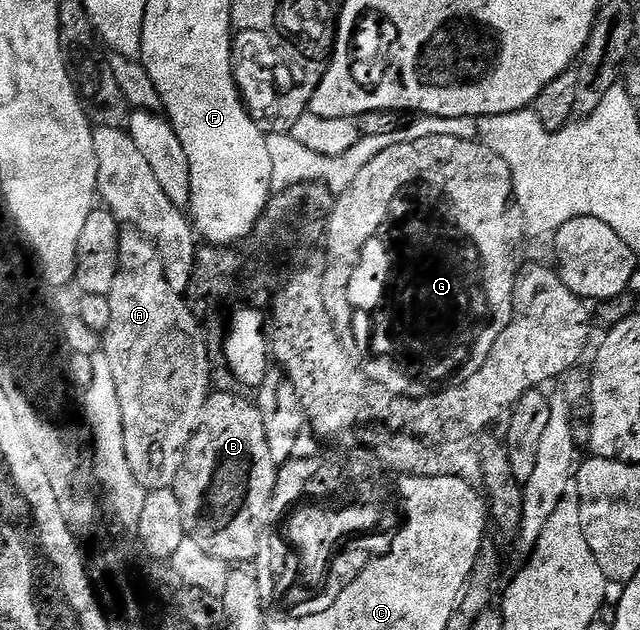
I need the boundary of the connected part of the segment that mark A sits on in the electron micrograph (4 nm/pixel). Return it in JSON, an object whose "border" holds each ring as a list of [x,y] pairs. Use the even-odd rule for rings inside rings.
{"border":[[[131,227],[121,232],[118,247],[118,275],[114,279],[114,287],[108,292],[107,299],[110,303],[110,327],[102,335],[102,351],[106,355],[106,360],[110,362],[110,372],[114,375],[114,387],[118,389],[118,407],[122,411],[122,435],[126,445],[126,463],[130,463],[130,471],[134,479],[144,490],[166,489],[175,482],[180,473],[184,462],[184,451],[190,439],[196,434],[196,428],[200,425],[200,412],[204,409],[204,404],[208,401],[212,389],[212,364],[207,355],[206,333],[204,329],[200,330],[200,325],[196,322],[195,315],[192,314],[191,307],[193,306],[181,294],[176,293],[174,287],[170,287],[170,283],[166,283],[162,259],[152,246],[152,240]]]}

